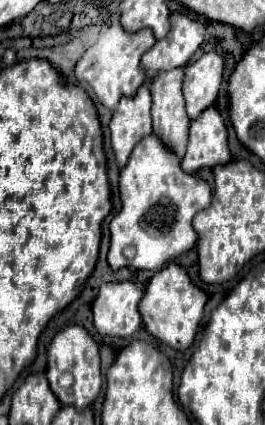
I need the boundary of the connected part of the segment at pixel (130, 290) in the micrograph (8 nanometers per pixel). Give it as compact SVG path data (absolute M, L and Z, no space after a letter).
M133 281L105 283L93 303L93 323L103 335L129 337L141 327L139 301L143 287Z

